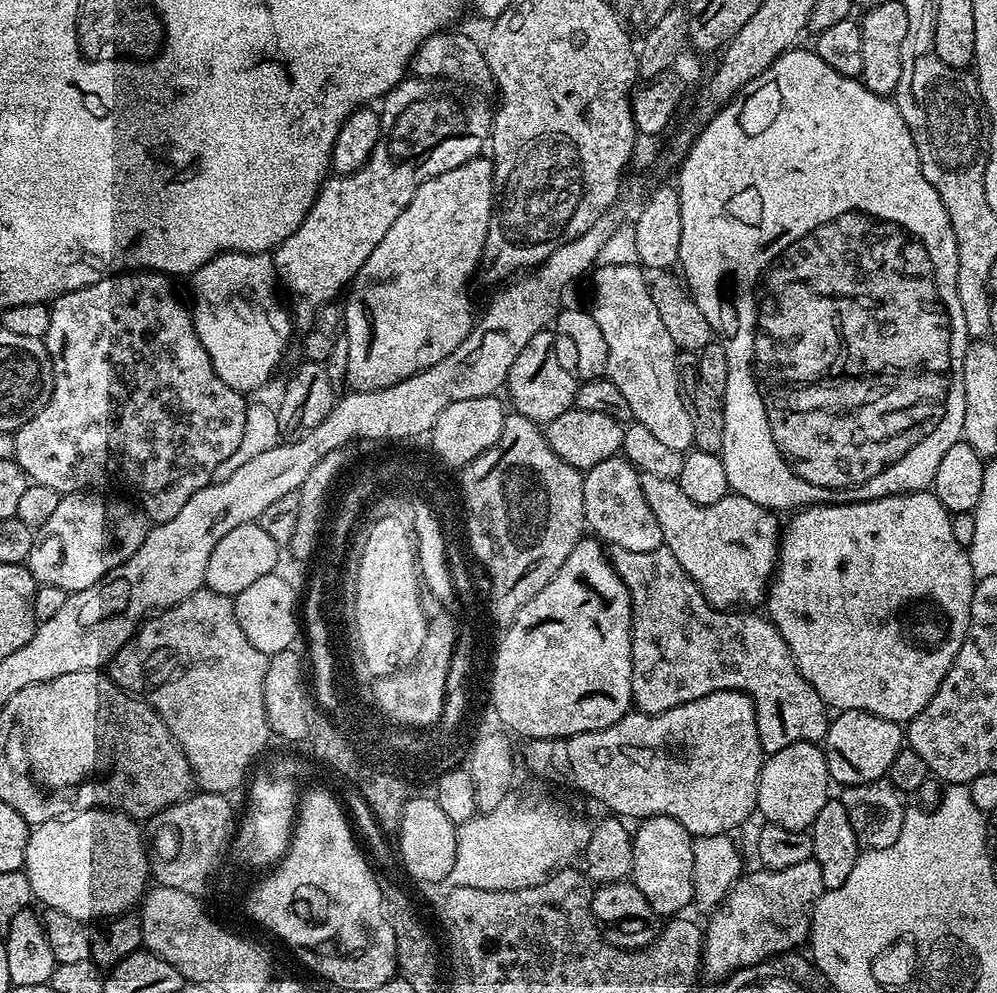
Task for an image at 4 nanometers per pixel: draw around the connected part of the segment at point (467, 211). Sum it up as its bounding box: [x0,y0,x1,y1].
[342,158,494,392]

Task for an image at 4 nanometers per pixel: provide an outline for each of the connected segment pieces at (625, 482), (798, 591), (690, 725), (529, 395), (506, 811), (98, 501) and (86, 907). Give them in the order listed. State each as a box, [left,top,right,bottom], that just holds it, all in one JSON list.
[[583,454,664,550],[766,491,978,725],[567,690,766,836],[506,330,578,426],[447,798,589,890],[26,490,150,594],[22,808,150,922]]

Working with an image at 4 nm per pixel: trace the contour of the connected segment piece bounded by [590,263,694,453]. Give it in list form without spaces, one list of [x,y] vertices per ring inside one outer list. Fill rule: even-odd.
[[[639,263],[597,267],[591,273],[594,322],[602,326],[608,347],[607,379],[622,390],[630,405],[632,420],[646,426],[670,450],[687,453],[693,447],[694,425],[686,414],[684,393],[680,391],[678,349],[670,338],[662,317],[654,307],[650,280]]]

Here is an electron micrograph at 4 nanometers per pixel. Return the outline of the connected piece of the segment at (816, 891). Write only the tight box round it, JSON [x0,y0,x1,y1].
[702,860,826,977]

